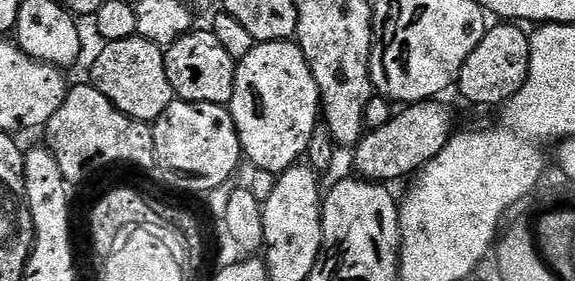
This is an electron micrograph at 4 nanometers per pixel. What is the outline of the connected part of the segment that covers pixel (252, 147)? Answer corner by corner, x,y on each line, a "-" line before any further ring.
297,41
255,44
248,56
236,62
236,84
228,107
236,124
245,161
251,162
254,170
267,170
275,176
289,170
305,155
312,134
320,125
321,101
322,93
318,90
316,80
308,68
308,60
304,60
304,52

